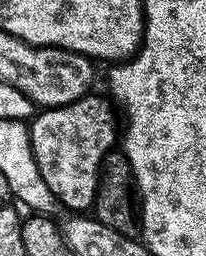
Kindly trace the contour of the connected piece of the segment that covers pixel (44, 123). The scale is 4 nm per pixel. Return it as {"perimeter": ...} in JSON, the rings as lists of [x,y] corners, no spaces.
{"perimeter":[[[87,95],[70,105],[35,112],[28,125],[36,167],[44,183],[48,183],[48,191],[52,191],[55,202],[70,209],[66,211],[93,210],[102,158],[120,141],[120,113],[115,102],[106,95],[94,96]]]}

